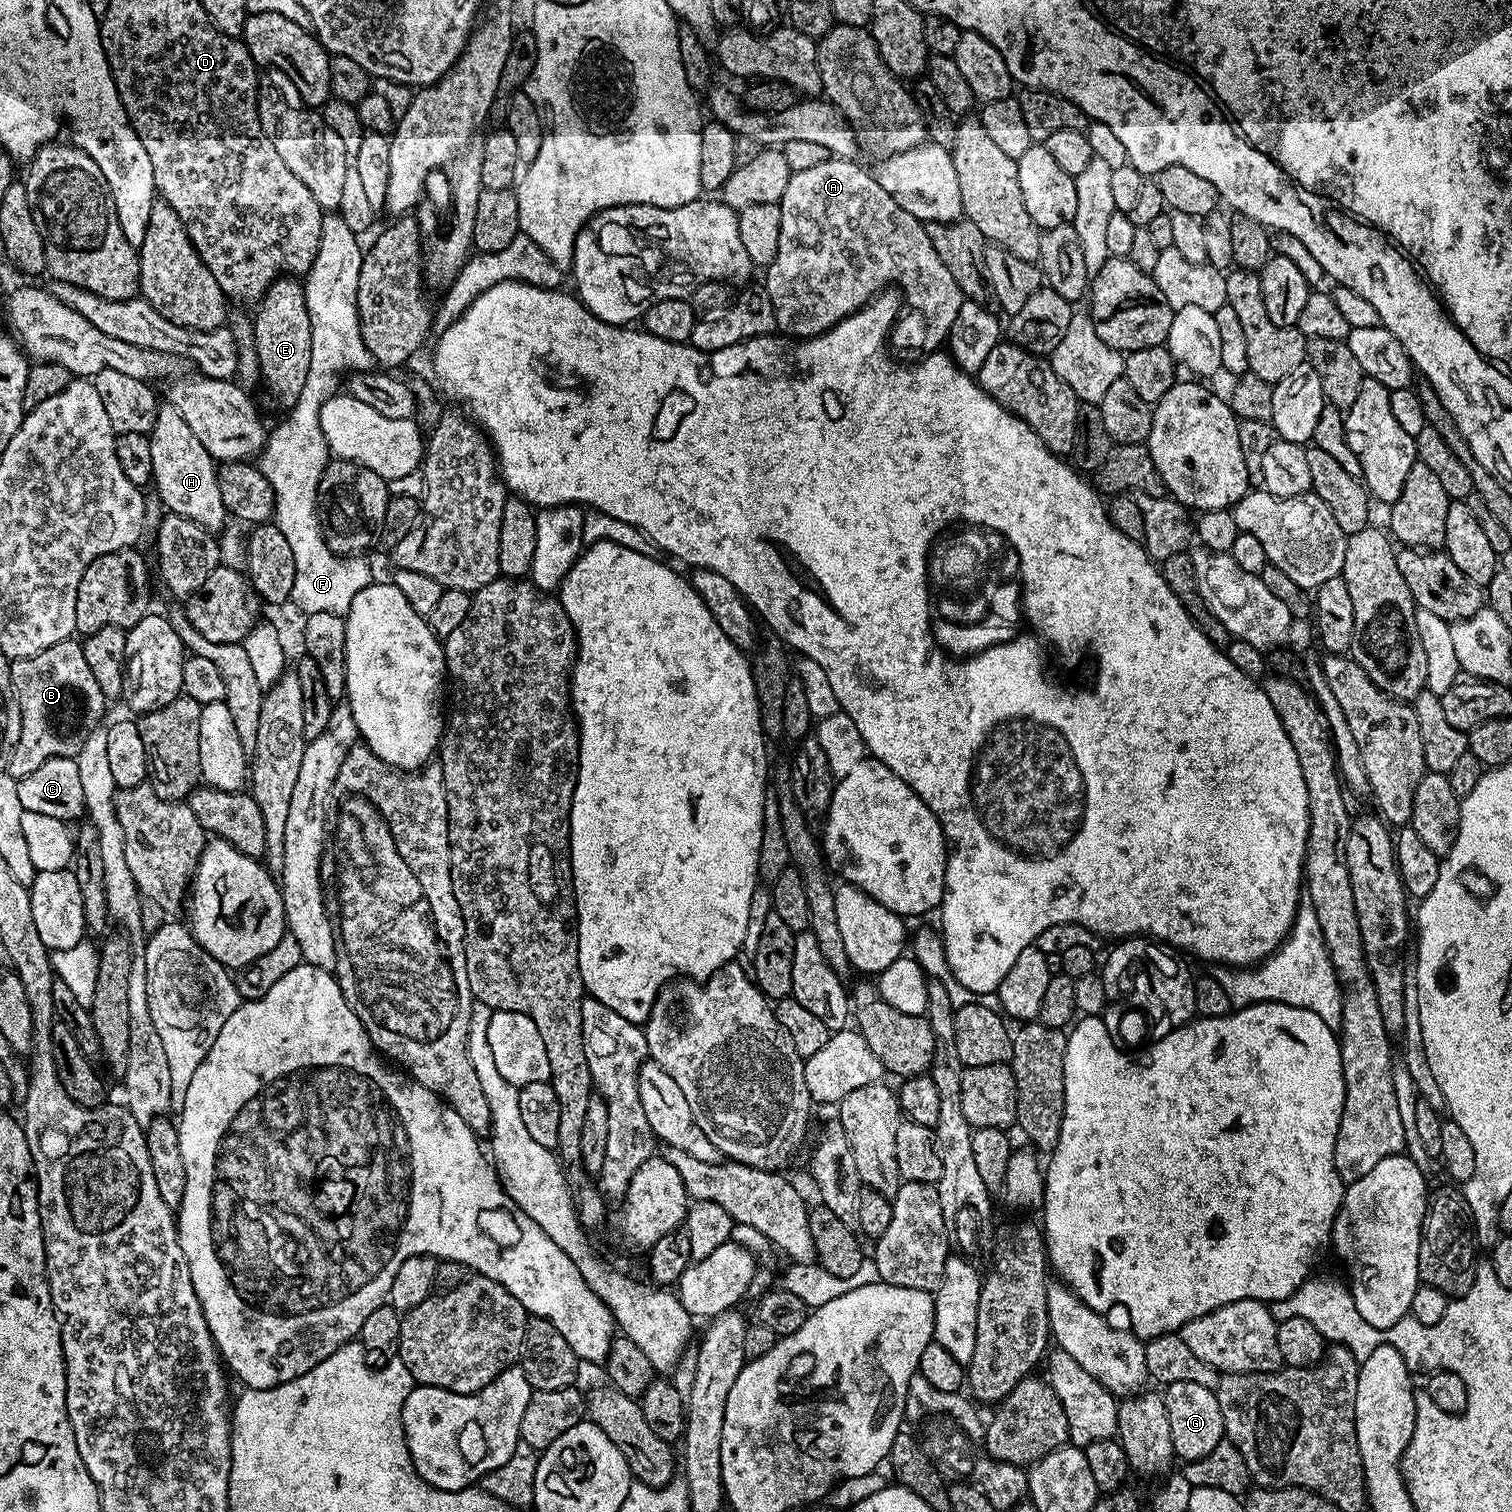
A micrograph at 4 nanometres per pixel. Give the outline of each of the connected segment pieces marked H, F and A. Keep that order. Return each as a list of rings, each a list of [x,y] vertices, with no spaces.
[[[167,402],[159,405],[156,424],[150,435],[150,458],[152,459],[152,480],[156,484],[156,492],[165,504],[167,511],[174,516],[190,518],[190,522],[198,522],[198,526],[209,532],[219,533],[219,528],[226,521],[226,513],[222,506],[222,490],[218,490],[218,468],[211,454],[198,442],[194,430],[182,422],[182,414]]]
[[[339,214],[325,215],[322,222],[322,238],[318,242],[318,254],[314,258],[312,268],[306,274],[303,281],[304,297],[310,314],[310,330],[312,341],[310,342],[310,374],[306,374],[306,386],[302,386],[302,394],[298,394],[295,404],[291,405],[288,421],[280,424],[276,429],[271,429],[267,437],[264,450],[258,457],[260,473],[270,482],[274,490],[276,506],[274,509],[274,522],[282,534],[286,534],[286,543],[290,545],[290,551],[294,554],[294,590],[291,603],[297,604],[304,614],[338,614],[347,616],[350,610],[350,602],[354,602],[354,594],[366,590],[374,582],[372,568],[364,561],[360,554],[341,556],[330,550],[330,546],[324,540],[324,530],[320,527],[320,516],[316,513],[316,487],[320,481],[320,475],[330,459],[328,443],[322,434],[320,425],[320,407],[337,395],[342,377],[353,372],[371,372],[374,361],[370,350],[366,350],[366,342],[362,342],[360,333],[360,315],[356,305],[358,294],[358,274],[362,270],[365,249],[360,248],[357,233],[342,222]]]
[[[829,158],[821,162],[818,166],[813,166],[810,170],[798,170],[792,173],[790,182],[786,182],[786,194],[782,194],[780,199],[780,213],[782,214],[782,226],[778,230],[778,254],[774,256],[774,262],[767,265],[768,272],[762,280],[762,287],[768,291],[770,302],[774,306],[774,318],[776,327],[783,335],[789,338],[807,338],[817,336],[826,330],[830,330],[838,322],[842,322],[848,316],[852,316],[858,309],[864,307],[873,296],[877,295],[882,289],[881,286],[896,284],[903,292],[908,305],[913,311],[919,312],[925,318],[927,324],[926,340],[923,349],[928,352],[937,351],[947,339],[950,327],[954,324],[955,316],[964,305],[965,294],[958,286],[957,282],[950,275],[950,270],[943,265],[938,257],[938,252],[934,250],[934,244],[930,242],[928,229],[924,222],[914,218],[912,214],[906,214],[886,190],[875,178],[871,171],[867,172],[864,168],[859,168],[852,158]]]

